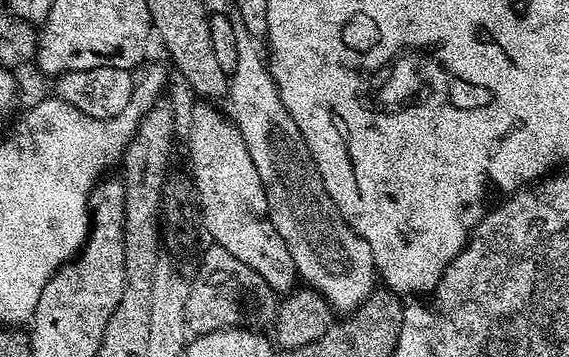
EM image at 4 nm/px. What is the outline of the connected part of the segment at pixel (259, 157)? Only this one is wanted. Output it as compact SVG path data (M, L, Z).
M241 22L235 23L234 29L238 61L228 76L228 112L242 132L252 162L258 167L272 226L276 226L276 234L284 238L284 246L292 254L299 281L321 294L335 313L355 312L376 287L372 250L360 234L350 229L345 215L332 202L316 162L280 98L263 49L262 52L258 49L259 41L248 34Z

